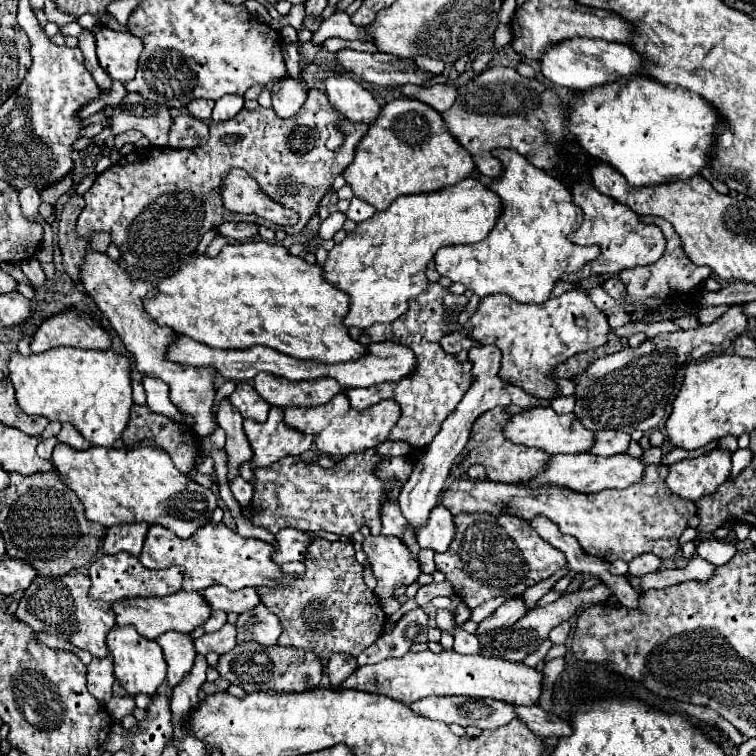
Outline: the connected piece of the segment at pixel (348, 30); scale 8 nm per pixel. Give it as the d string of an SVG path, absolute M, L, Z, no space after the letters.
M336 12L332 14L328 20L322 22L322 26L312 34L310 42L320 46L324 44L328 38L344 38L344 40L364 40L364 28L362 26L354 26L350 22L350 16L346 12Z

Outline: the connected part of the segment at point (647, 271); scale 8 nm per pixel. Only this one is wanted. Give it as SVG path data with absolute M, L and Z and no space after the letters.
M640 216L640 220L644 224L654 224L662 230L664 238L666 238L666 252L664 256L656 262L656 264L650 264L650 266L640 266L640 268L632 268L632 270L624 270L618 274L618 278L624 282L626 286L626 300L624 300L624 310L628 314L634 314L642 308L646 308L646 298L652 298L652 294L668 294L668 292L678 292L678 294L692 294L692 292L698 292L704 284L704 280L708 280L710 276L710 268L704 268L704 266L696 266L688 260L688 256L684 256L682 248L680 248L680 236L676 236L672 224L664 222L662 218L656 218L656 216Z

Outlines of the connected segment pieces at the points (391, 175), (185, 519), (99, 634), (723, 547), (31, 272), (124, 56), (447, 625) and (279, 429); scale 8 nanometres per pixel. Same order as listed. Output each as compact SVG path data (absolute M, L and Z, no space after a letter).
M398 98L380 110L376 122L356 146L356 158L346 168L344 180L356 198L376 210L386 210L398 196L436 192L462 182L472 172L472 158L448 136L440 114L416 100Z
M58 442L52 462L60 480L82 500L86 518L106 528L116 524L148 522L160 524L180 538L188 538L200 526L210 522L210 516L218 506L210 488L204 488L180 474L172 458L152 444L138 444L134 448L120 450L104 446L74 450L72 446Z
M66 574L66 576L36 576L32 584L26 588L24 596L20 598L20 606L16 616L28 622L38 632L66 636L66 640L80 648L88 650L96 658L104 658L108 654L106 648L106 634L116 626L114 612L102 600L92 600L88 596L90 580L84 574Z
M708 538L708 540L702 540L696 548L696 552L710 564L714 566L722 566L726 564L734 554L736 554L736 546L734 542L728 542L728 540L716 540L716 538Z
M32 258L32 260L22 260L22 262L20 262L20 268L22 268L24 276L26 276L34 286L40 286L40 284L46 282L46 276L44 276L44 272L42 272L42 268L40 268L40 262L38 262L36 258Z
M96 24L92 28L96 38L96 54L104 72L118 82L128 82L136 74L138 56L144 48L130 32L114 32L106 26Z
M438 610L436 612L436 622L438 622L438 628L440 630L450 632L452 626L454 626L454 614L450 610Z
M270 408L266 422L244 420L244 432L252 446L252 468L268 468L280 458L300 456L310 450L312 436L304 436L282 422L282 408Z

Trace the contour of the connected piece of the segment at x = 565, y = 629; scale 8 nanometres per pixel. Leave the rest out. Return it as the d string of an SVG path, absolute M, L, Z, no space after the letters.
M568 620L560 622L560 626L556 626L556 628L550 632L550 640L552 640L554 644L564 644L566 638L568 638L568 634L570 634L570 628L572 628L572 624L570 624Z

